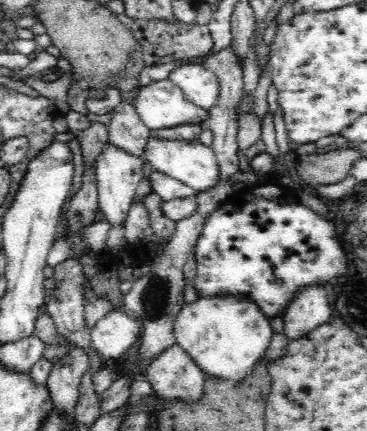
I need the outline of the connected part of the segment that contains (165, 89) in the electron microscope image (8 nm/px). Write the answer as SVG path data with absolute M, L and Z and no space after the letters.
M168 78L141 87L136 91L135 98L137 115L152 132L209 120L209 110L188 102L183 91Z

